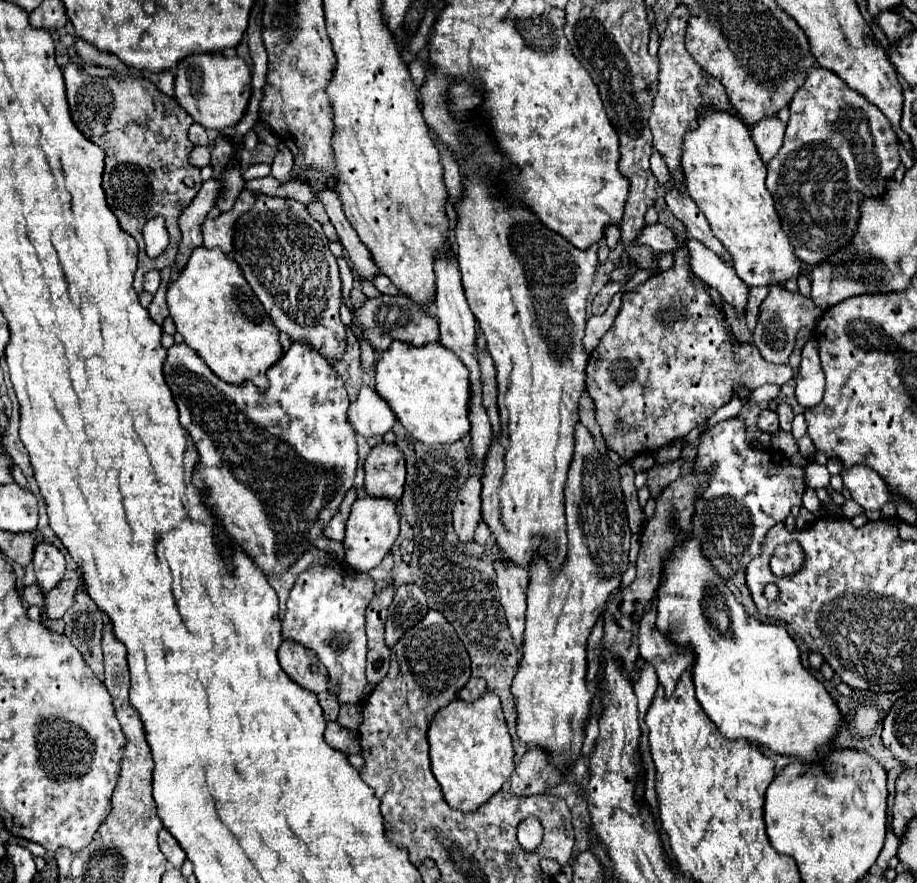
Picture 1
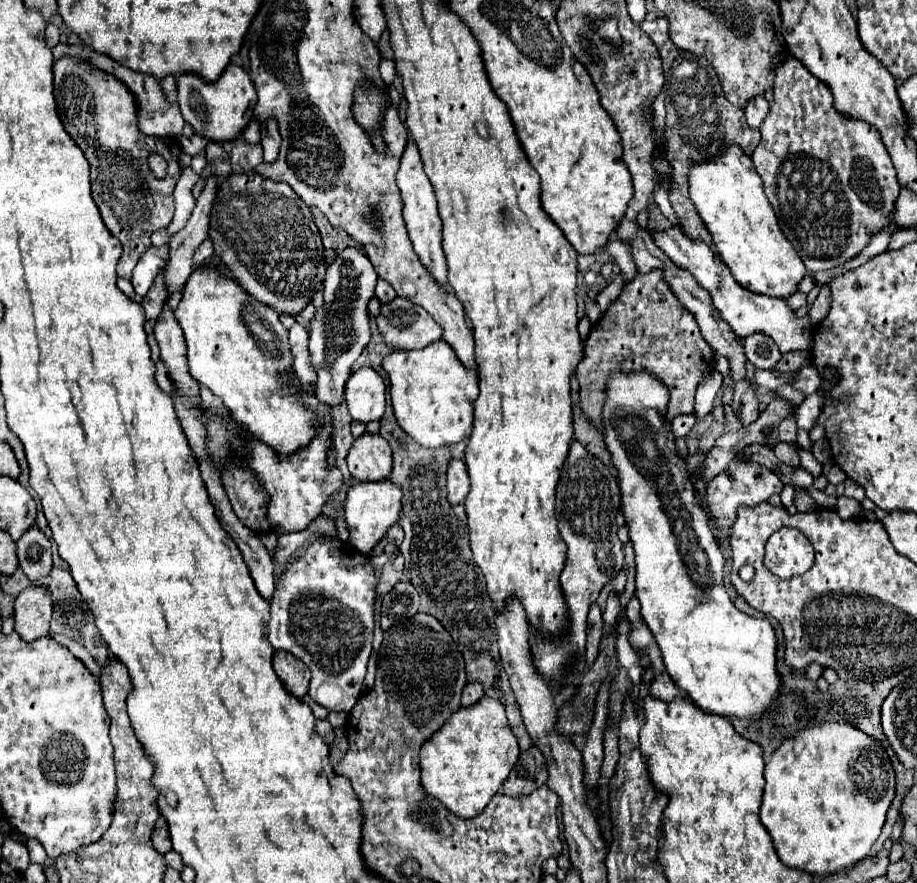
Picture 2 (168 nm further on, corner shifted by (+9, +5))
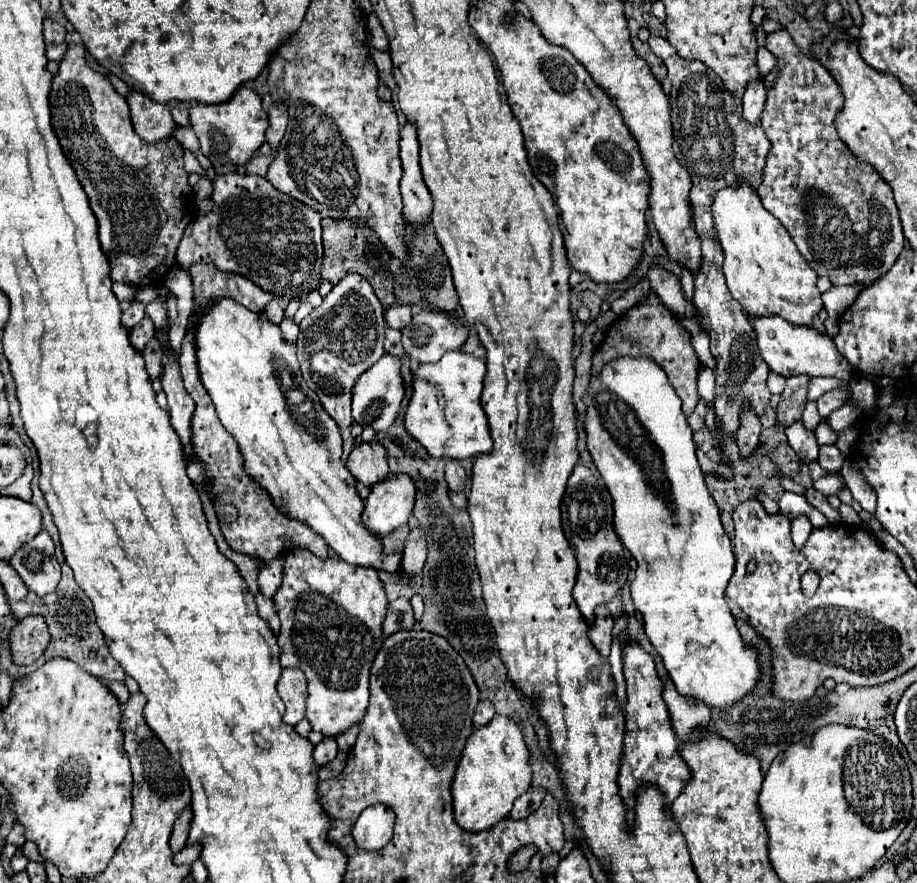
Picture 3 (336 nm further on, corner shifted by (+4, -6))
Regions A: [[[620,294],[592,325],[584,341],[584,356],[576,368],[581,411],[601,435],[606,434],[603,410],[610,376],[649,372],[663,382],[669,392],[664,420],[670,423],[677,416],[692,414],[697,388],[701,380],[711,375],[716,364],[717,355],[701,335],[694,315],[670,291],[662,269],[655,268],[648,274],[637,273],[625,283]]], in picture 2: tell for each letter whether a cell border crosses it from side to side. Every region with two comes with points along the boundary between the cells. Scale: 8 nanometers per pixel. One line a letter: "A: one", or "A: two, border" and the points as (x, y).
A: one

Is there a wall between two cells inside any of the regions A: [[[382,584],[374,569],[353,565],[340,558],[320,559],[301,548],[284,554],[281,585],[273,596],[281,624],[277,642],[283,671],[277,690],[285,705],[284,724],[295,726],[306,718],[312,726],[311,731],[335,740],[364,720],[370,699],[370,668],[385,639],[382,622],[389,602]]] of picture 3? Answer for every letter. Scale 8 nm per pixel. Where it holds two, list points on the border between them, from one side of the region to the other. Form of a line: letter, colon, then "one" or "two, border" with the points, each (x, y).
A: two, border (283, 669), (286, 667), (296, 667), (305, 676), (307, 688), (305, 717)

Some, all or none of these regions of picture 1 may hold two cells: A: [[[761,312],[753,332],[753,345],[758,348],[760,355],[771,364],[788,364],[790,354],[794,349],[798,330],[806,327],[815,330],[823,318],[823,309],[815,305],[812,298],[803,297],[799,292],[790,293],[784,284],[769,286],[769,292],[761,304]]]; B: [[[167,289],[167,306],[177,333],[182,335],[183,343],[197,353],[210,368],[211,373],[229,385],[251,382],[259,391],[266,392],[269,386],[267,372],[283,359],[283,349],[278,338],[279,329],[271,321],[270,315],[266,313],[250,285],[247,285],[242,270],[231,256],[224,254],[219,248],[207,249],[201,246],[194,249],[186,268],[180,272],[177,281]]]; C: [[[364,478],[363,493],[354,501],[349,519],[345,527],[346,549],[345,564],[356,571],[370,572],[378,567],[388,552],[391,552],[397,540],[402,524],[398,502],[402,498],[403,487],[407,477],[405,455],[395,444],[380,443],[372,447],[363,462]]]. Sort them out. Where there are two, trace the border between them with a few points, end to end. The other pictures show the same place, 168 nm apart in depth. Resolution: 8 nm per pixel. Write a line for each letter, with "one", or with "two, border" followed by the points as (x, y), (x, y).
A: one
B: one
C: two, border (364, 494), (386, 496), (397, 503)

